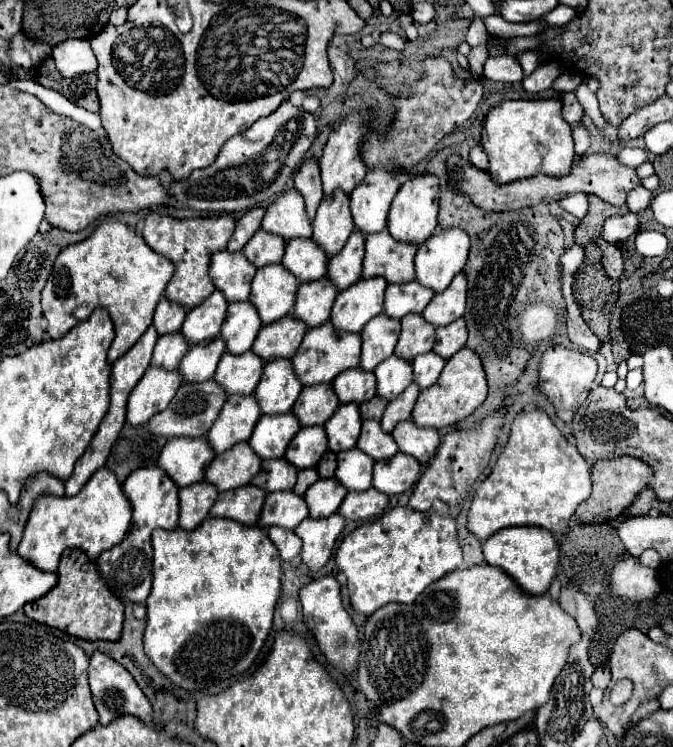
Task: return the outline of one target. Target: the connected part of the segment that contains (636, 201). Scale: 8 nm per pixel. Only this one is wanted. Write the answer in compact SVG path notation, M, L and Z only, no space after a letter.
M637 185L629 195L627 195L627 205L629 205L629 211L633 213L639 213L641 209L645 209L653 199L653 193L649 189L645 189L643 185Z

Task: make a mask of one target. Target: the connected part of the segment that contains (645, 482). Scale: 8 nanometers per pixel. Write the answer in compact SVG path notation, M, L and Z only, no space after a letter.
M623 455L617 459L595 461L593 469L591 469L591 479L593 479L593 493L575 511L575 517L583 525L587 525L587 523L609 523L615 517L623 515L625 509L633 503L633 499L649 487L649 481L653 479L653 469L635 457Z

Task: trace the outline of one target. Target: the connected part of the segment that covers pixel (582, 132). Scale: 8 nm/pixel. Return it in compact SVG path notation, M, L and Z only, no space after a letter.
M575 125L573 127L573 139L575 139L575 153L581 157L587 151L587 147L589 147L589 133L587 133L587 129L583 125Z

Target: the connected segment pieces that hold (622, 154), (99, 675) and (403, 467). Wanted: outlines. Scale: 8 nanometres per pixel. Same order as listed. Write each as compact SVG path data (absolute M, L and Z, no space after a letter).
M623 147L615 157L617 157L617 161L623 163L625 167L637 167L637 165L649 161L647 151L643 151L643 149L629 149L629 147Z
M95 651L91 655L91 663L89 663L89 685L93 691L93 701L95 701L101 725L107 725L121 715L133 715L133 717L141 719L143 723L151 721L151 717L153 717L151 703L147 701L147 697L143 695L143 691L131 677L131 673L123 665L119 665L115 659Z
M397 453L391 459L377 461L373 467L373 487L383 491L387 497L401 495L415 485L419 479L421 465L411 455Z

